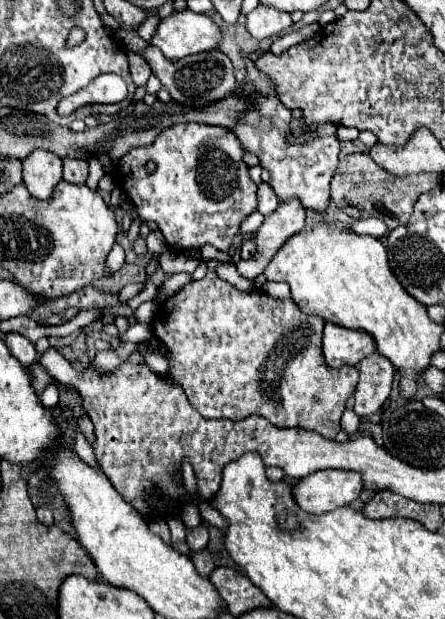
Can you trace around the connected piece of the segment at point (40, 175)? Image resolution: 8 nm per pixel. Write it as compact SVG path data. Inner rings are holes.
M32 151L22 161L22 179L36 199L48 199L62 179L62 161L50 151Z

